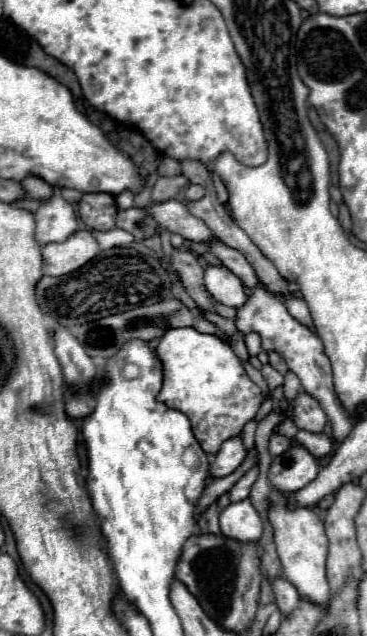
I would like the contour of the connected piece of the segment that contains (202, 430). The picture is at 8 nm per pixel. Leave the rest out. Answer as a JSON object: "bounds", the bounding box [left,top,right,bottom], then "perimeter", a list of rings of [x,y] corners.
{"bounds":[157,326,263,454],"perimeter":[[[193,326],[169,328],[157,346],[157,354],[163,362],[163,388],[157,396],[157,400],[167,404],[169,408],[175,408],[175,410],[187,414],[187,418],[191,420],[191,426],[193,426],[193,434],[207,454],[215,454],[225,440],[239,436],[243,426],[255,418],[261,398],[263,398],[263,392],[255,382],[251,382],[251,378],[245,374],[245,370],[243,370],[239,358],[235,356],[235,352],[231,350],[231,346],[225,340],[221,340],[219,336],[203,334],[203,332],[195,330]]]}

